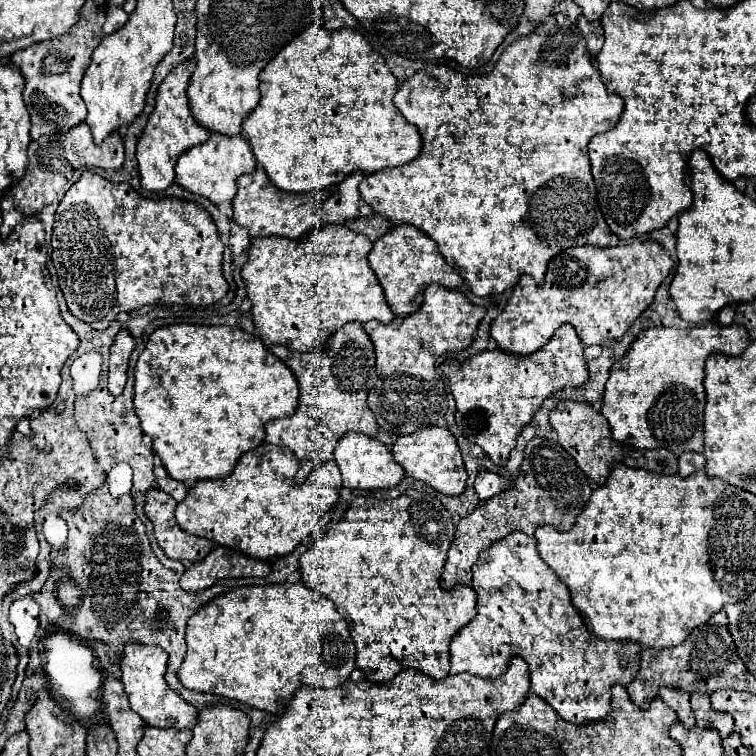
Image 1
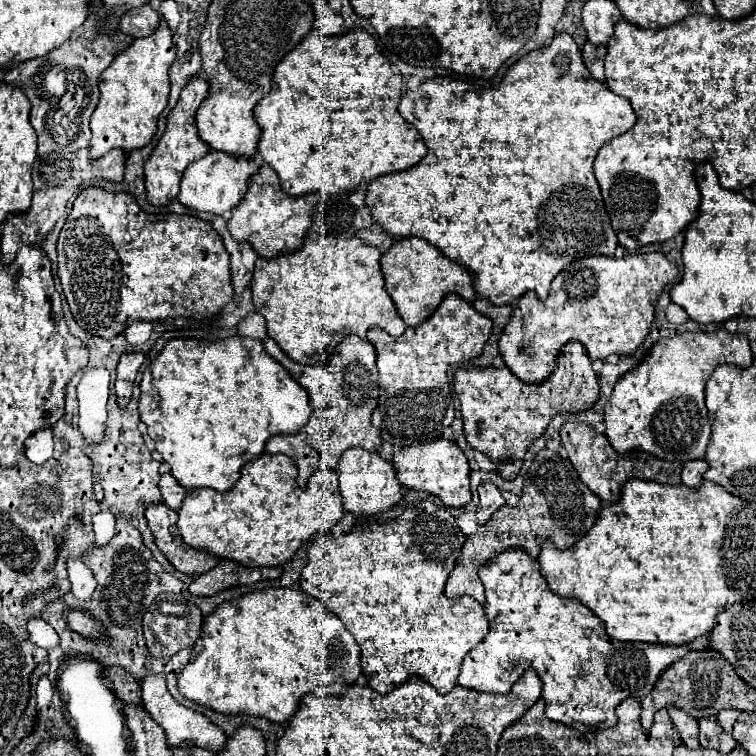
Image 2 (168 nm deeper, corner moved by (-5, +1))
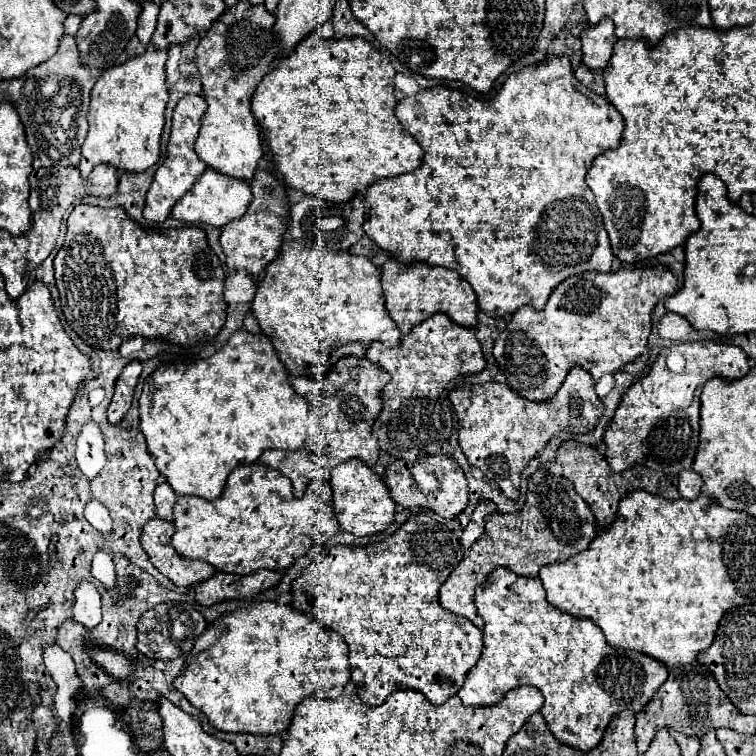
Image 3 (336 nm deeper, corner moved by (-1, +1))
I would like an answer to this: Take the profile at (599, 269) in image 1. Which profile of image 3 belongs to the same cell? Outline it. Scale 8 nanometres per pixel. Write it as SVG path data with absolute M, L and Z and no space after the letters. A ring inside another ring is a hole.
M632 264L622 266L616 272L584 272L570 276L552 290L544 310L522 306L512 314L506 330L502 330L494 342L494 358L506 376L506 384L514 392L534 402L548 400L550 396L554 396L556 388L560 388L564 376L568 374L568 368L572 366L586 368L596 380L604 374L614 374L622 370L628 362L640 358L640 354L646 350L646 342L652 328L652 308L660 298L670 296L676 290L678 280L666 266Z

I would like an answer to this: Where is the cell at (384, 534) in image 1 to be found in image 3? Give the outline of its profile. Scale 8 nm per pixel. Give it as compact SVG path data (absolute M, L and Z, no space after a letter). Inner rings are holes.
M428 508L416 510L380 544L362 548L336 544L329 548L324 560L310 562L310 566L292 582L294 608L310 612L320 624L340 632L348 642L352 682L356 684L362 702L378 706L394 690L412 688L422 692L432 704L442 704L460 690L464 676L478 662L482 652L482 628L464 616L444 610L438 602L438 588L464 556L460 544L462 528L458 518L446 520Z

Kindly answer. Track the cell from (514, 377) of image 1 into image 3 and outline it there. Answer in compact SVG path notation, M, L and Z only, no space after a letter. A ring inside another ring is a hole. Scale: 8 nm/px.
M570 368L558 392L546 402L524 400L500 382L456 386L448 398L460 420L460 448L468 462L480 468L488 480L494 480L510 500L518 498L522 468L554 434L590 432L602 416L602 402L594 392L594 378L584 368Z

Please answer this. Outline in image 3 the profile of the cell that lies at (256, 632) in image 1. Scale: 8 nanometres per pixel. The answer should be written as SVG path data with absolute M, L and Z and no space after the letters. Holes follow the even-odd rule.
M250 602L248 606L242 606L230 614L224 614L220 616L218 620L214 620L204 634L200 634L196 638L196 644L192 648L192 660L188 662L186 670L180 672L180 676L174 680L174 688L178 692L182 692L190 704L194 704L198 710L202 710L210 724L222 732L250 732L250 734L278 734L280 730L286 730L290 726L290 720L292 720L292 714L294 714L294 708L304 700L304 698L310 698L314 692L322 692L324 696L312 696L312 698L320 698L320 700L328 700L328 698L338 698L342 692L344 692L344 686L346 682L350 680L350 664L348 664L348 644L344 642L344 638L330 630L330 628L324 628L320 622L314 620L312 614L308 612L300 612L296 610L292 604L280 604L280 602Z

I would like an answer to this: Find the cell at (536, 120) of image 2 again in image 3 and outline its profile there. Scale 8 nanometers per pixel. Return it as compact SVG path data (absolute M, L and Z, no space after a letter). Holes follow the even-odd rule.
M554 56L540 64L524 66L514 76L510 74L492 100L478 100L466 92L460 92L460 90L454 90L448 86L434 86L434 88L420 90L418 94L402 98L398 102L396 118L424 148L424 158L422 158L422 166L418 166L416 170L412 170L408 174L392 176L392 178L380 178L380 180L376 180L376 184L370 184L364 194L364 208L366 208L364 232L380 248L388 250L394 258L398 258L404 264L420 260L430 266L444 266L444 268L456 270L474 288L474 292L478 296L478 306L488 316L506 316L524 304L530 304L536 310L542 310L550 292L556 288L556 284L560 284L568 276L574 276L574 274L580 274L586 270L610 272L614 254L610 248L606 228L602 224L602 216L594 204L594 194L588 188L584 176L586 176L592 160L600 152L606 152L608 148L616 148L620 144L624 120L622 120L622 114L606 98L592 98L592 92L574 76L574 68L572 68L568 56Z

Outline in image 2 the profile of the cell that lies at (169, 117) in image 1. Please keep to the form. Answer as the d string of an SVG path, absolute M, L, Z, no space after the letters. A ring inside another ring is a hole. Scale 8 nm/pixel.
M200 76L200 78L192 78L188 82L188 86L182 90L180 100L176 104L176 108L172 108L172 112L168 114L168 128L166 134L162 136L162 140L158 142L156 150L152 152L152 156L146 162L144 174L146 174L146 190L148 196L146 200L152 206L168 206L180 192L180 180L182 174L186 170L188 164L204 158L208 154L208 144L204 144L198 136L198 128L196 128L196 110L200 108L200 104L204 102L204 98L208 96L208 82Z

